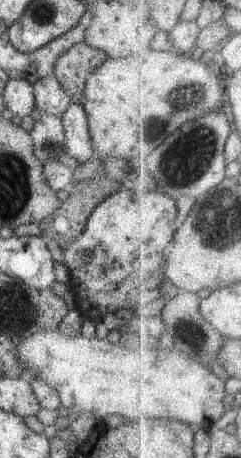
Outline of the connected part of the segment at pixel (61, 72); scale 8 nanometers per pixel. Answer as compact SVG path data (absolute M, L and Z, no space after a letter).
M87 43L75 44L55 62L54 75L63 86L72 102L82 103L85 82L93 71L108 59L103 50Z

